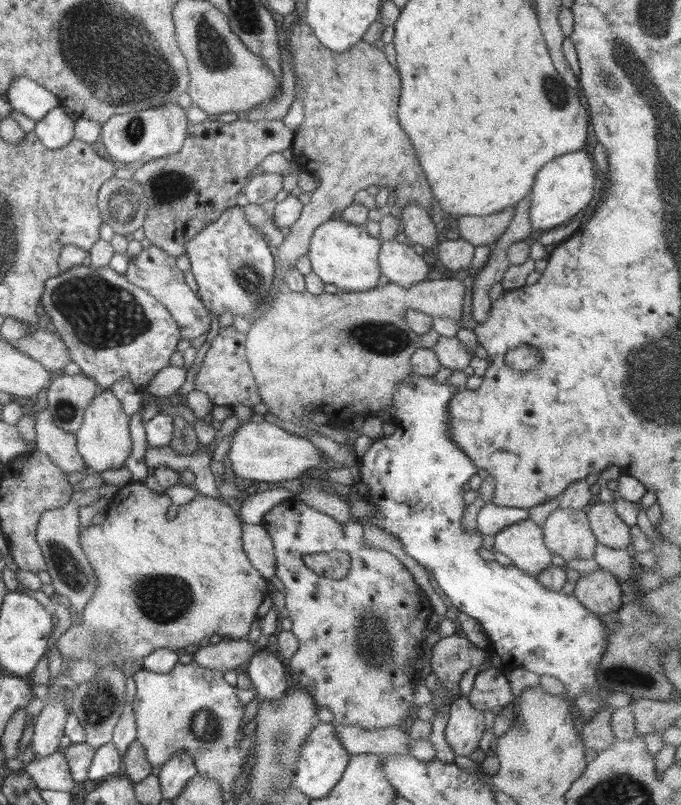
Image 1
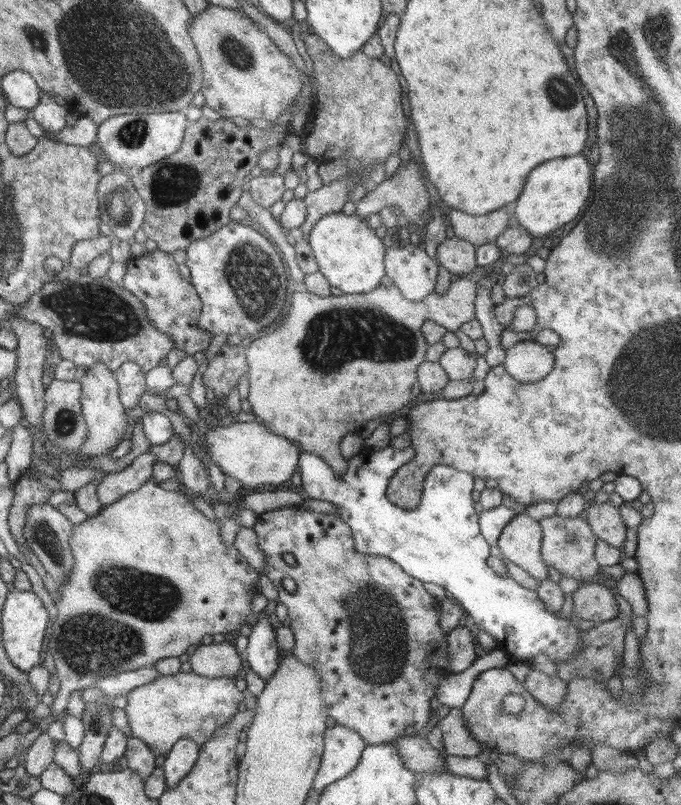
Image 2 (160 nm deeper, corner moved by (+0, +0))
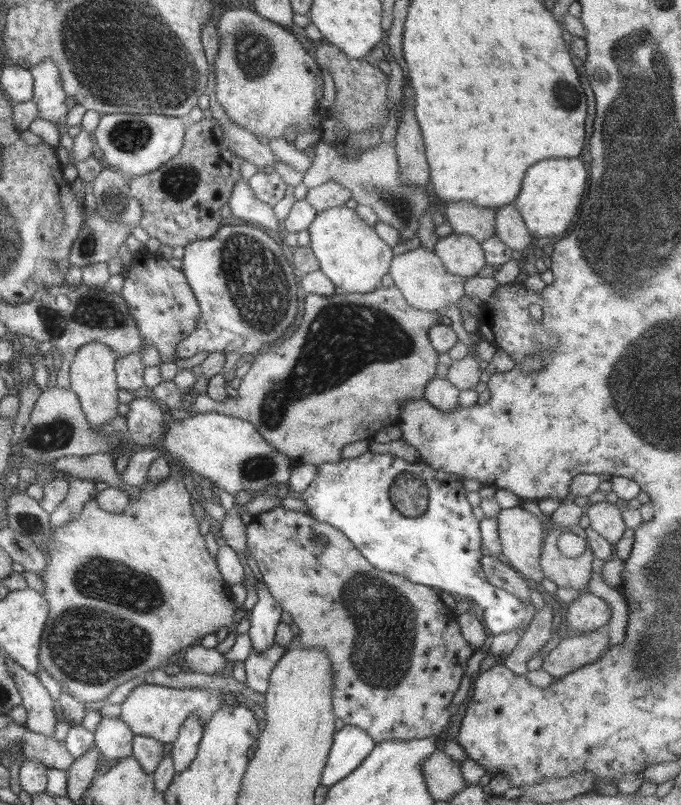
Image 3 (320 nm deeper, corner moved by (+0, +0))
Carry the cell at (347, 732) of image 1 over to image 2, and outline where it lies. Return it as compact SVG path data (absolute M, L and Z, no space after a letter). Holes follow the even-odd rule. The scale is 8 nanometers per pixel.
M405 736L388 744L397 748L399 757L410 772L437 772L445 766L445 758L424 737Z

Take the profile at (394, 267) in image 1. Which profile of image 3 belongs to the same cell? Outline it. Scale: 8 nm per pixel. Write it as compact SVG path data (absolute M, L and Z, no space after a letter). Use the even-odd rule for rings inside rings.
M423 247L393 255L389 274L392 276L395 286L404 295L405 301L418 310L446 312L448 306L458 306L465 295L465 278L450 274L441 258L434 251Z

